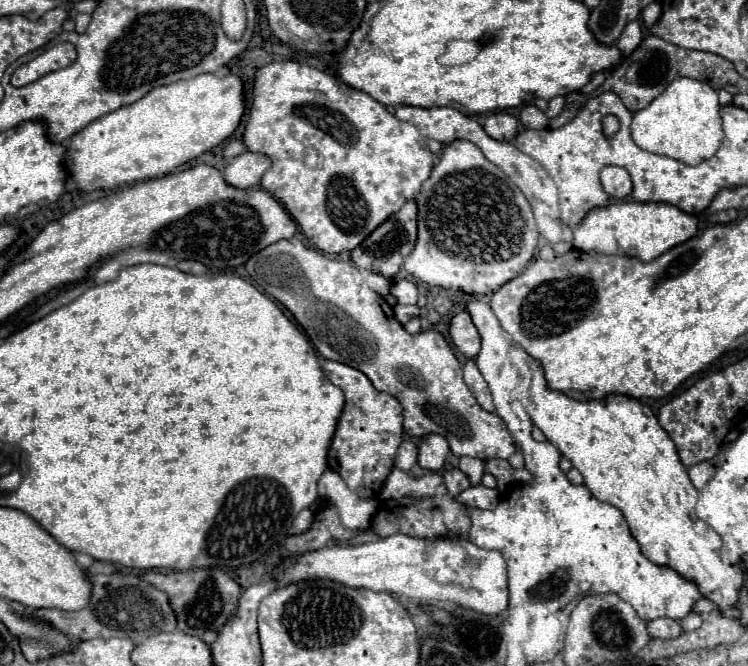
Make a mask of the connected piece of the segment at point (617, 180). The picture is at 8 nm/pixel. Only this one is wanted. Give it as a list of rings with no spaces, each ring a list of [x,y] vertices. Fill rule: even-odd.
[[[604,166],[600,170],[600,182],[602,182],[606,194],[612,198],[618,198],[618,200],[628,198],[632,192],[630,174],[620,166]]]

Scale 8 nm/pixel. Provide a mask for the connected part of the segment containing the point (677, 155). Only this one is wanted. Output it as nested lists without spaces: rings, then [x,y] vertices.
[[[676,78],[646,108],[634,114],[632,140],[642,150],[670,156],[690,166],[712,158],[724,140],[716,90],[694,78]]]

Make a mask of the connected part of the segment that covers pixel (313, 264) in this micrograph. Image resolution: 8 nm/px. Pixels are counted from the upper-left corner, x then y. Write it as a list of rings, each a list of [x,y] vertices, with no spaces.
[[[294,236],[260,250],[246,262],[246,270],[260,290],[276,298],[292,312],[292,316],[298,320],[298,324],[304,328],[304,332],[324,358],[348,364],[364,372],[372,380],[376,390],[392,394],[400,400],[404,408],[404,432],[408,436],[420,438],[426,434],[440,434],[448,440],[450,450],[458,458],[470,456],[480,460],[492,460],[510,458],[514,454],[516,446],[506,430],[506,424],[496,414],[480,408],[480,404],[464,384],[462,366],[444,336],[438,330],[424,330],[414,336],[408,334],[394,318],[390,304],[368,288],[368,284],[360,276],[360,270],[354,264],[328,258],[320,250],[306,246],[300,238]]]

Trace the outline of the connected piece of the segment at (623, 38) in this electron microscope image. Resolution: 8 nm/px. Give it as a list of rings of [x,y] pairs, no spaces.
[[[628,22],[624,32],[620,34],[616,46],[622,50],[624,56],[632,54],[636,50],[636,46],[642,42],[642,30],[640,30],[640,24],[638,22]]]

